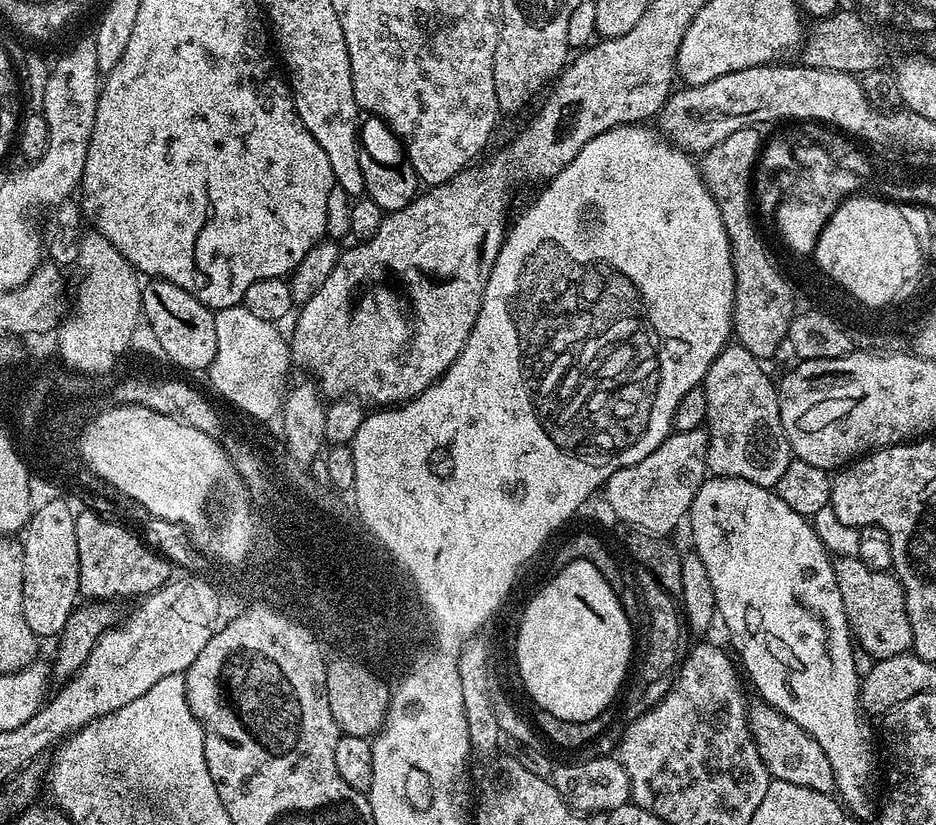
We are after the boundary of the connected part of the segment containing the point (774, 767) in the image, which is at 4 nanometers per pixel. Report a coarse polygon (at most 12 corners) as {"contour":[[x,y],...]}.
{"contour":[[748,705],[772,780],[836,792],[826,750],[774,706]]}

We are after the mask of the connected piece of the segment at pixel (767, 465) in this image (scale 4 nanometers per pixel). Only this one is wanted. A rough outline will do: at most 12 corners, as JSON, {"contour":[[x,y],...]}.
{"contour":[[710,362],[707,471],[775,489],[793,460],[765,365]]}

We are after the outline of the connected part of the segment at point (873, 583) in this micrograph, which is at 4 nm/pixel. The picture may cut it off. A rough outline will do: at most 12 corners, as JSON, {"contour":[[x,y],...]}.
{"contour":[[855,556],[835,561],[859,651],[873,661],[912,646],[904,588]]}

